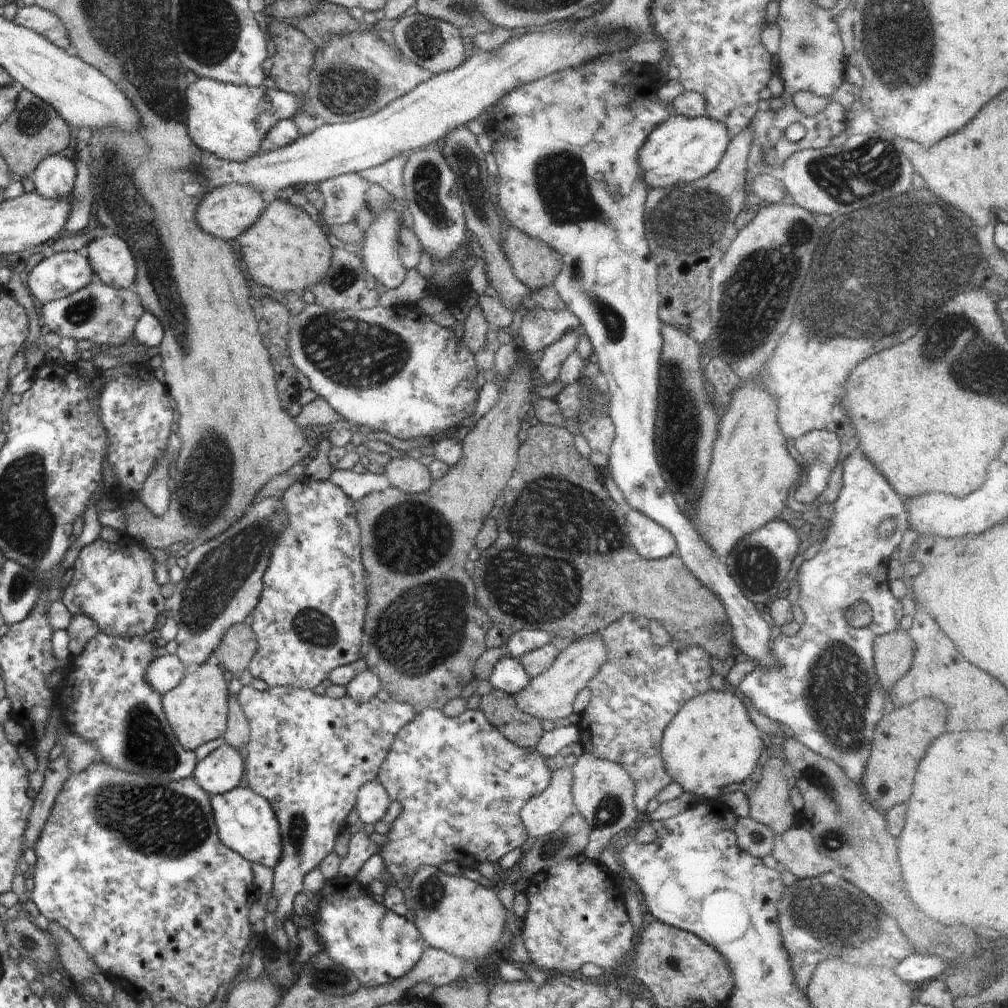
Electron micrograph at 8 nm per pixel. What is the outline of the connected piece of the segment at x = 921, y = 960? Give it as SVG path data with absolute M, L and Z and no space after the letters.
M913 953L894 968L894 974L904 982L918 984L918 982L926 982L932 978L942 978L945 968L946 964L940 958Z

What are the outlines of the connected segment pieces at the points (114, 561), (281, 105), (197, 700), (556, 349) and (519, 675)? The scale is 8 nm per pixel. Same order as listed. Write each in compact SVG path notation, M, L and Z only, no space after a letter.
M128 537L115 544L99 538L84 546L76 558L72 580L60 601L68 613L88 616L97 628L114 637L144 637L155 630L156 620L165 612L165 599L154 580L154 558Z
M199 77L186 88L187 130L194 145L220 159L243 161L260 153L264 136L276 122L292 119L303 110L304 98L274 88L251 88Z
M211 659L189 669L176 688L161 696L167 722L184 750L194 751L202 744L224 735L227 726L228 688L218 663Z
M582 326L577 330L568 332L544 349L542 360L540 360L538 367L534 369L536 382L549 385L559 378L562 364L577 348L580 334L584 334Z
M509 655L495 665L487 680L494 689L518 696L531 684L532 678L524 671L521 663Z

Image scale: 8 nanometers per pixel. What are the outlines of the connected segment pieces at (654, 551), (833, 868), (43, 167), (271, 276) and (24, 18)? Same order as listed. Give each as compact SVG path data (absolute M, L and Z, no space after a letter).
M627 510L625 532L633 550L644 559L662 559L677 554L677 545L670 532L656 522Z
M800 826L776 835L771 855L778 861L780 870L788 870L798 879L838 872L838 864L823 856L815 846L811 833Z
M49 155L32 172L36 193L48 199L67 199L72 196L78 179L76 163L64 156Z
M278 199L266 204L256 221L236 238L248 274L256 282L274 290L311 290L322 281L328 271L331 251L334 248L333 240L327 237L323 228L320 228L302 208Z
M37 5L18 8L14 22L35 31L64 51L72 44L70 34L61 19L51 11L46 11Z

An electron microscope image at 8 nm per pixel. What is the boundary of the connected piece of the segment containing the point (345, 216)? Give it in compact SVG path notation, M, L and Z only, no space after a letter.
M345 173L321 183L320 191L324 197L324 209L321 210L321 216L328 226L353 222L360 208L368 206L366 192L370 184L360 173Z

